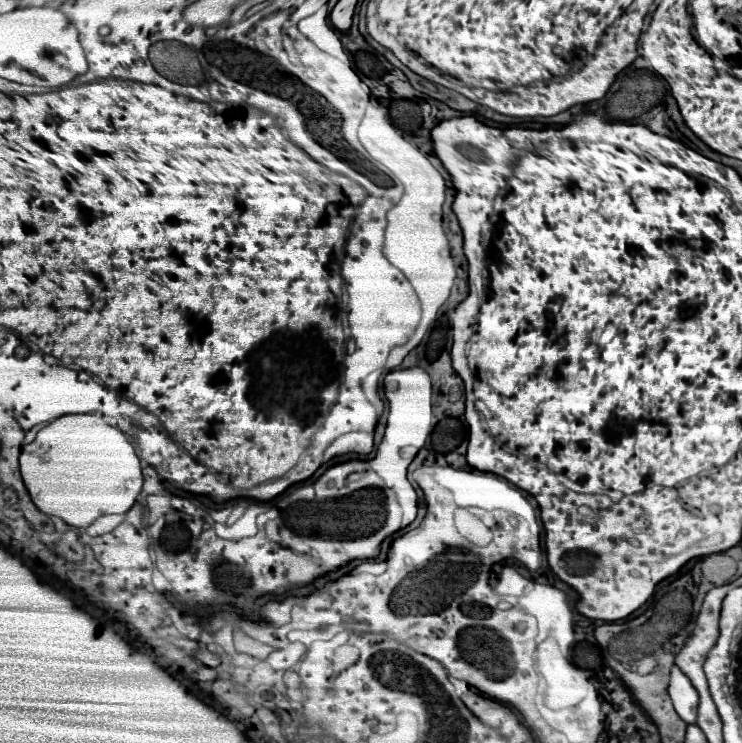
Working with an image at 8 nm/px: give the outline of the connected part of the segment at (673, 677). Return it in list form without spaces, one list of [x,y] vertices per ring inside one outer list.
[[[672,665],[672,669],[670,669],[668,695],[672,699],[676,713],[686,723],[694,723],[694,715],[696,715],[696,709],[698,709],[698,693],[696,693],[694,685],[690,683],[690,679],[676,665]]]

